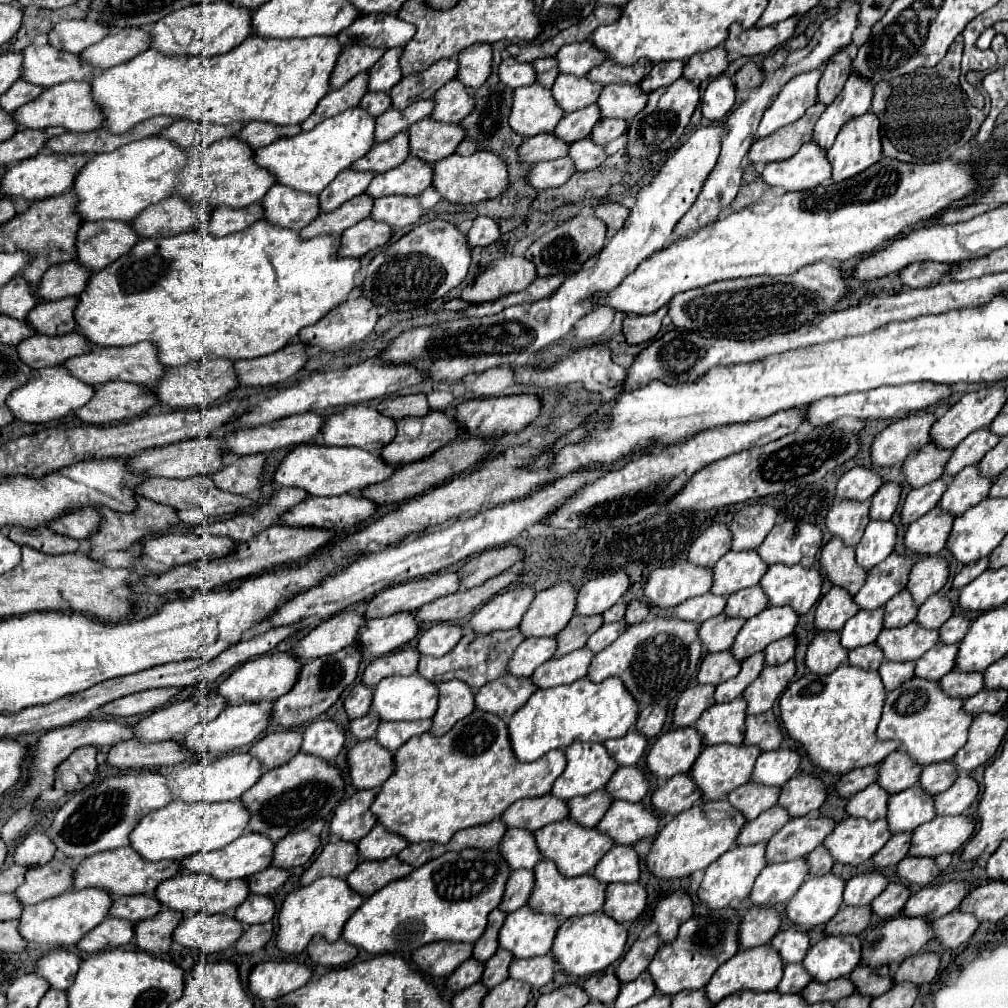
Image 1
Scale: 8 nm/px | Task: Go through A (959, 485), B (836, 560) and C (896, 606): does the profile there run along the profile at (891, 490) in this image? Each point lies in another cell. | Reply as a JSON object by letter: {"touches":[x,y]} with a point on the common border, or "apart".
{"A":"apart","B":"apart","C":"apart"}

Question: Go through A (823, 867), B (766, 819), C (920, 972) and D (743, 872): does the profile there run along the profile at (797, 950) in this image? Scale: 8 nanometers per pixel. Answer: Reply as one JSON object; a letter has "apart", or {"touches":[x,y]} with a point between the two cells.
{"A":"apart","B":"apart","C":"apart","D":"apart"}

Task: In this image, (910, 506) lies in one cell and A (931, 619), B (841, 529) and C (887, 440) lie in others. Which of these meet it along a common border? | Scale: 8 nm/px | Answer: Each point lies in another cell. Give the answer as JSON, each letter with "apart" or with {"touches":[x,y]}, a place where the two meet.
{"A":"apart","B":"apart","C":"apart"}

